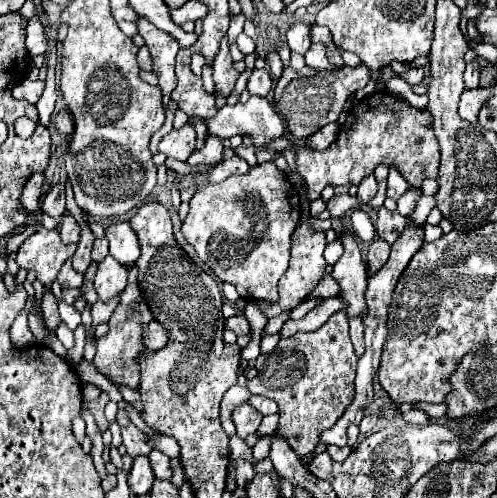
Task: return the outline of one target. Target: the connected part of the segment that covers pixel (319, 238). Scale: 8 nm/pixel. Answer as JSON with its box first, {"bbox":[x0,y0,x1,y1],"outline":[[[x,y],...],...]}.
{"bbox":[254,212,326,318],"outline":[[[302,212],[300,214],[300,224],[298,228],[294,230],[292,234],[292,246],[290,246],[290,266],[286,270],[286,274],[280,278],[278,282],[278,300],[276,302],[254,302],[266,318],[274,318],[274,316],[280,316],[282,312],[286,310],[292,310],[296,308],[312,290],[314,286],[318,286],[318,282],[324,278],[326,274],[326,260],[322,256],[324,252],[324,246],[326,246],[326,236],[324,232],[316,232],[312,230],[310,222],[308,222],[308,214]]]}

